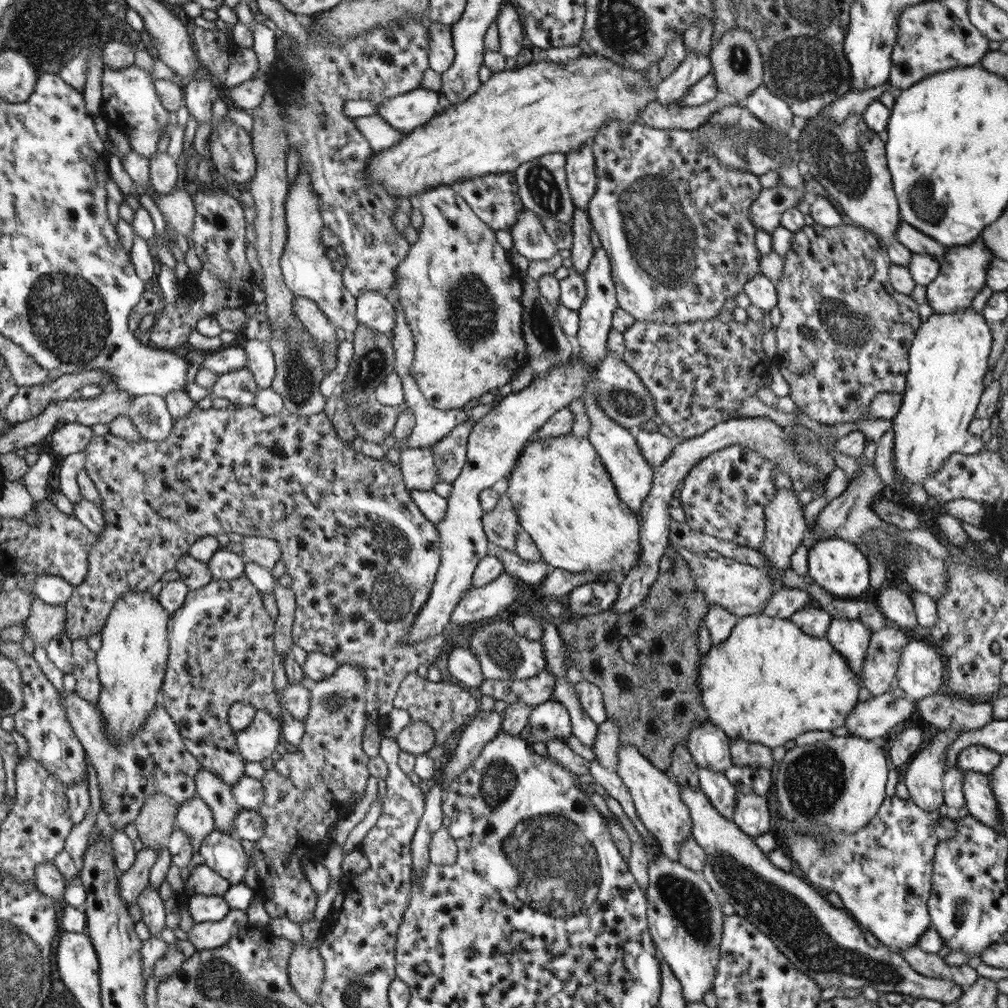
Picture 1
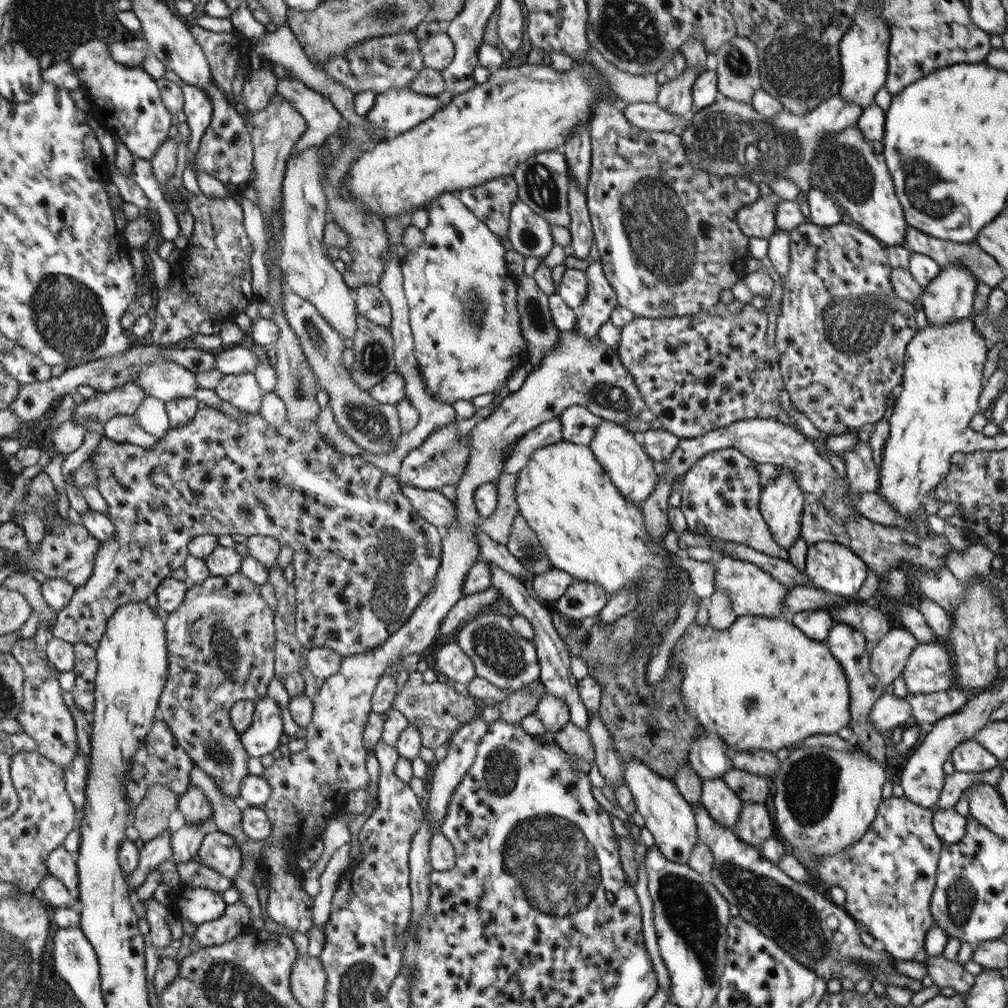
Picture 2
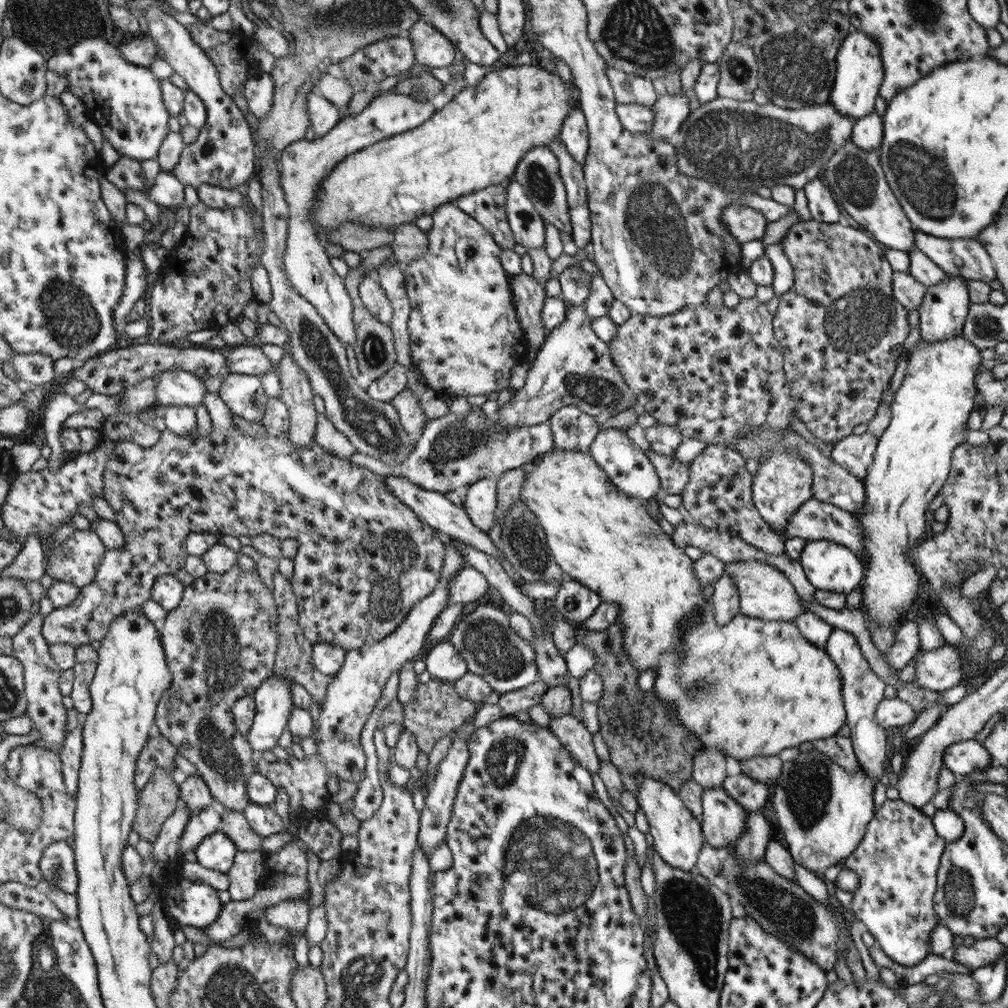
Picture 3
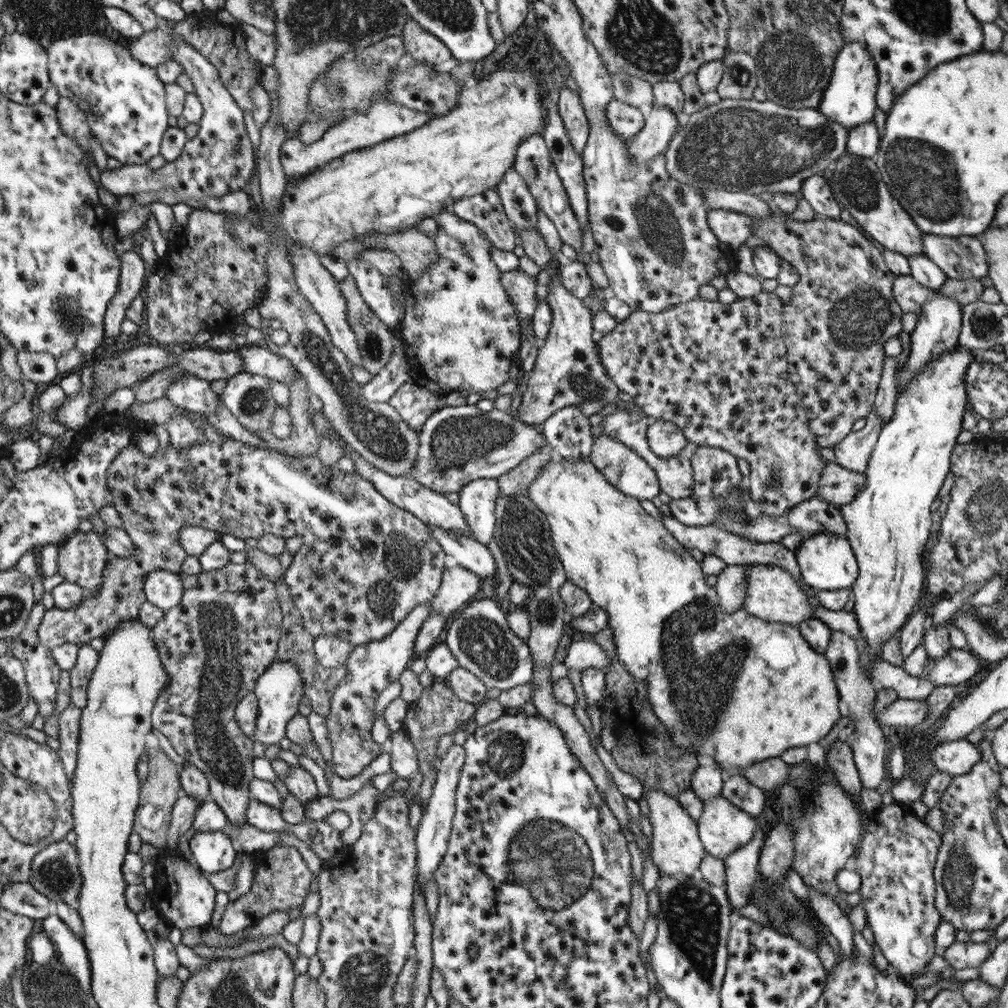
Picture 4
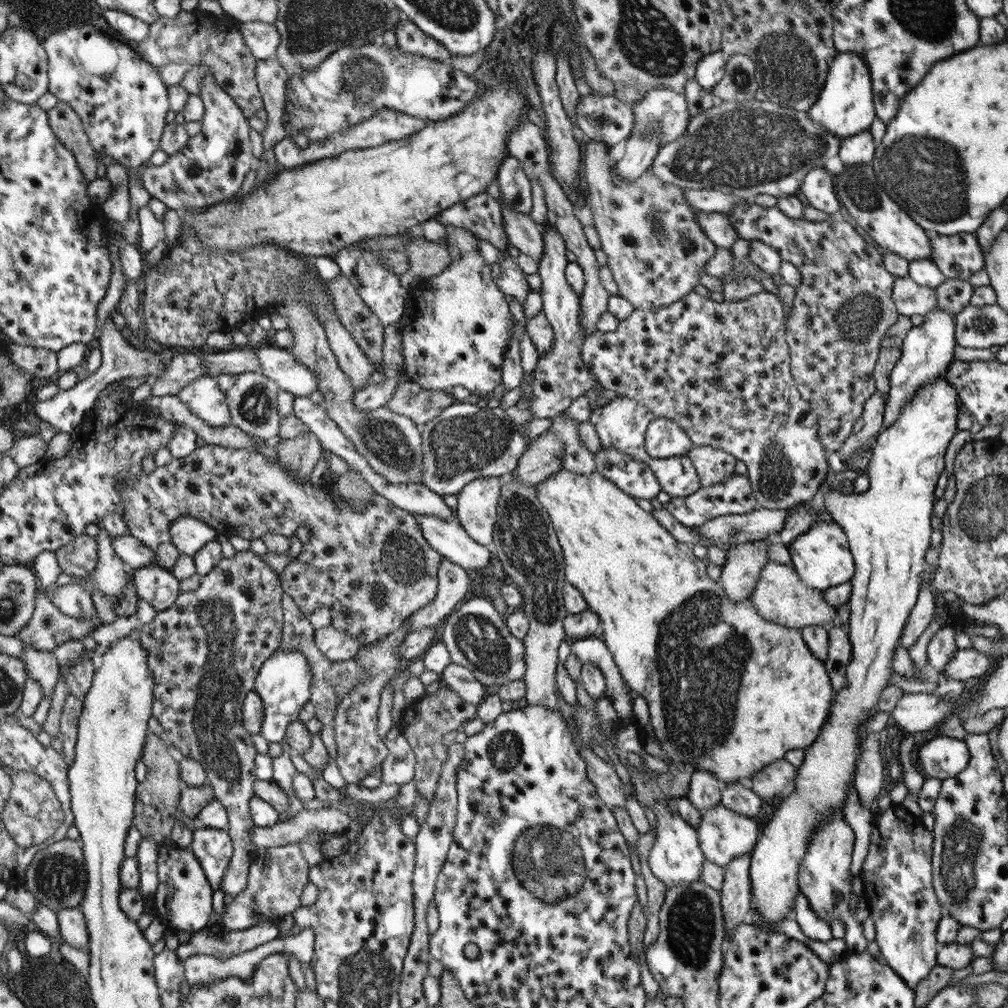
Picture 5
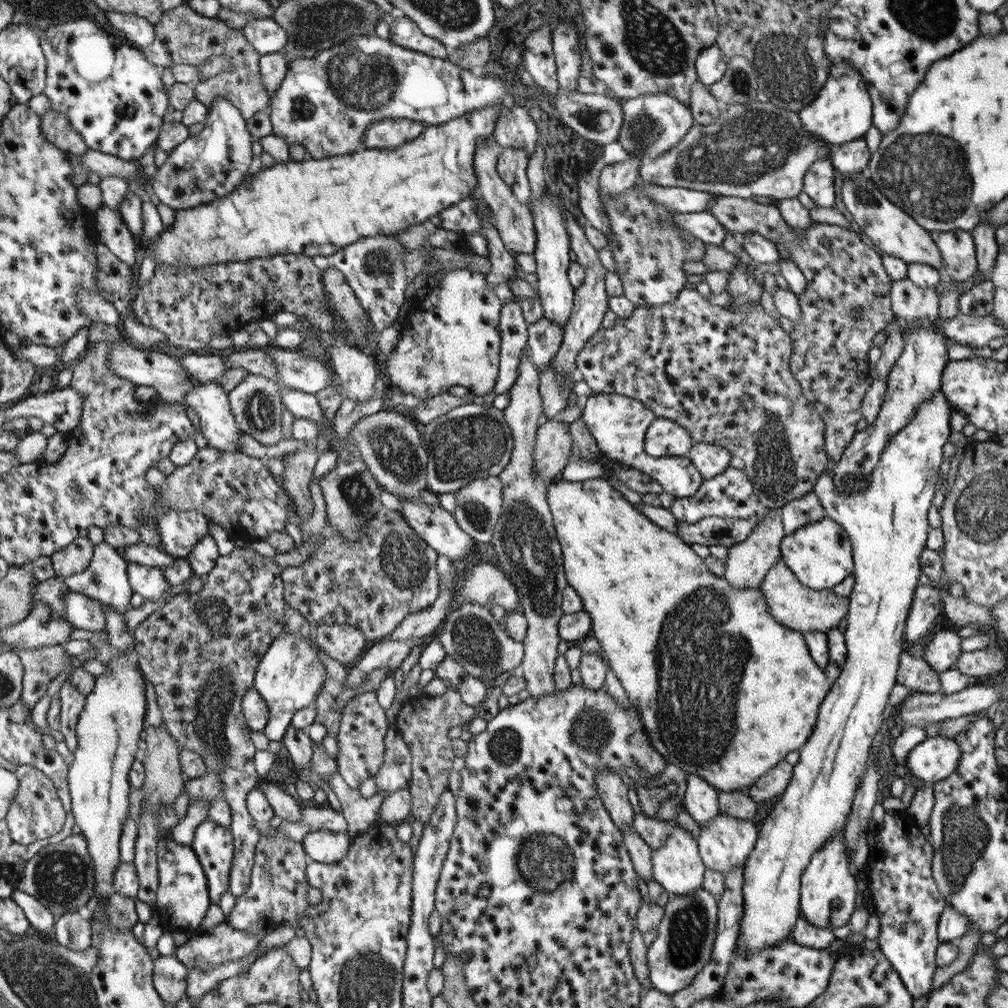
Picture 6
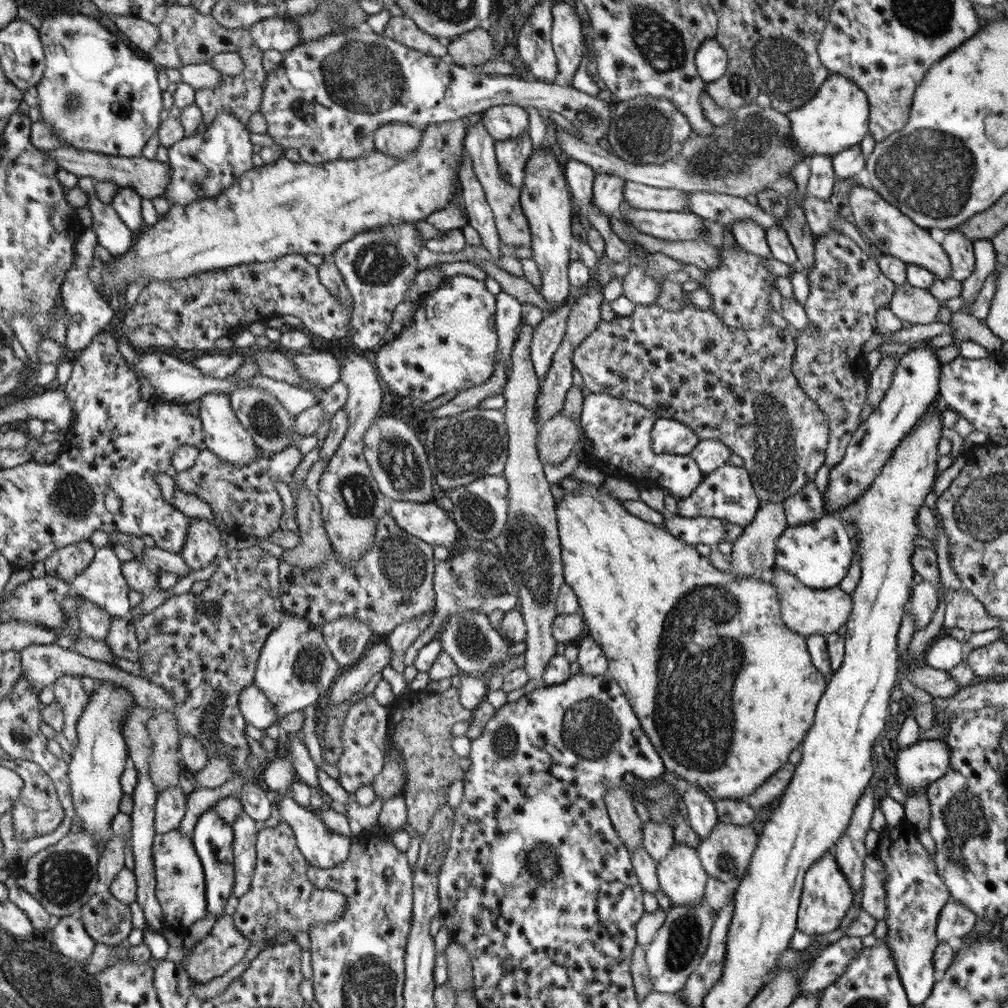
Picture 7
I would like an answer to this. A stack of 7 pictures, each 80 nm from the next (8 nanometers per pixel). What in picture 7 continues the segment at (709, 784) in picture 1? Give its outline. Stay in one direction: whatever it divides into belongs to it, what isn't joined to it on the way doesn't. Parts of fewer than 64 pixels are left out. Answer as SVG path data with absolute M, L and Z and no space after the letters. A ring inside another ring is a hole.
M718 821L709 836L702 840L695 849L707 874L731 885L731 883L738 883L740 877L747 873L758 841L759 835L750 825L738 826Z

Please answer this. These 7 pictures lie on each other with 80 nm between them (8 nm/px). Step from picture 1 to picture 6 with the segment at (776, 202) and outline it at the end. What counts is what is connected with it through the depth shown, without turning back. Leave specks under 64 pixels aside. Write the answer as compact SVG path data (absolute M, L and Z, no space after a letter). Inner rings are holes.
M705 210L702 212L674 213L674 225L692 235L702 243L722 246L726 238L726 228L718 223L714 214Z

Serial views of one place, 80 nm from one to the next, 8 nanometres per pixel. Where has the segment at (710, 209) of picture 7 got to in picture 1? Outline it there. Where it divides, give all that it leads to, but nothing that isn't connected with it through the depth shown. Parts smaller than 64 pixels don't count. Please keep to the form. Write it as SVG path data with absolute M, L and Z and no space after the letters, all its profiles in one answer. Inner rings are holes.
M815 223L813 226L804 226L794 233L790 250L784 258L783 273L775 287L777 290L777 306L781 312L780 323L775 328L777 350L775 363L788 386L790 398L810 420L819 424L832 426L837 422L855 422L861 416L869 414L870 403L878 393L903 394L906 388L906 375L909 371L909 348L914 340L916 331L920 328L921 320L918 314L919 305L910 295L899 294L894 291L889 279L889 261L886 255L884 242L863 228L856 228L848 224L840 224L836 228L825 228Z

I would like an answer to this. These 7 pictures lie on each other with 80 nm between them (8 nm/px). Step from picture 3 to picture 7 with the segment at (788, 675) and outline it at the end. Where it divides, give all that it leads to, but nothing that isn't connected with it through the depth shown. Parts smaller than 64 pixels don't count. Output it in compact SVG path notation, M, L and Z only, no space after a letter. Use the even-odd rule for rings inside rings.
M588 483L578 492L567 492L556 500L558 506L559 537L562 539L563 570L566 584L576 593L579 608L588 632L600 646L607 658L608 674L616 683L624 686L628 703L639 719L656 752L662 758L666 776L678 775L685 784L700 785L712 799L734 798L746 800L760 785L768 781L780 768L788 763L790 752L802 744L813 725L816 708L828 685L828 680L812 663L806 639L790 630L782 620L777 588L768 577L736 577L730 570L716 569L708 556L702 556L695 547L681 538L672 536L664 526L654 525L630 514L622 502L609 494L604 485Z

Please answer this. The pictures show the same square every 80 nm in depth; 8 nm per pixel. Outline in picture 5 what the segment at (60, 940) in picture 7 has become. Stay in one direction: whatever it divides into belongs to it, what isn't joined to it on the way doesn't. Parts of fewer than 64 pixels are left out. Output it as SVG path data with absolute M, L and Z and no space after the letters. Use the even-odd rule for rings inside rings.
M80 907L63 908L56 913L63 942L77 949L85 948L89 941L86 920Z

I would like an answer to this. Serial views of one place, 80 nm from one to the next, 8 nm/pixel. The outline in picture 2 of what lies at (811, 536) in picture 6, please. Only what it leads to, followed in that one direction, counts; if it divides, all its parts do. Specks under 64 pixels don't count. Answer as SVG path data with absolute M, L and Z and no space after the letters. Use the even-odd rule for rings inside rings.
M815 542L809 545L803 572L811 581L812 586L818 587L832 594L851 599L860 590L860 586L866 580L867 568L864 561L850 550L838 542Z

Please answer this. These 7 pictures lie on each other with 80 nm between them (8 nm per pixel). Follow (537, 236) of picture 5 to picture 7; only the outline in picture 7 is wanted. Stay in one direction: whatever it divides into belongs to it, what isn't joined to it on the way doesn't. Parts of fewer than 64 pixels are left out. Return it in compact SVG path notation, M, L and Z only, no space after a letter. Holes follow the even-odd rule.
M476 123L467 130L465 138L465 146L467 154L472 159L472 170L478 177L478 182L482 186L488 206L492 209L495 226L503 244L516 247L531 246L532 233L530 233L530 225L526 214L523 213L522 205L520 205L520 190L514 188L510 184L502 181L497 165L497 157L495 152L495 141L493 136L484 128L482 123Z

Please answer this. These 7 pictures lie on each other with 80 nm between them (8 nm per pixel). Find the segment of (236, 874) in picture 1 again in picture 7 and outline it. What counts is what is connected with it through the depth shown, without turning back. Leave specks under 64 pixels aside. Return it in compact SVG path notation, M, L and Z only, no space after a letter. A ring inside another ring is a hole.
M214 807L207 808L196 821L192 836L195 849L202 859L207 883L207 914L224 916L224 904L234 893L235 886L235 855L234 855L234 827L228 825Z

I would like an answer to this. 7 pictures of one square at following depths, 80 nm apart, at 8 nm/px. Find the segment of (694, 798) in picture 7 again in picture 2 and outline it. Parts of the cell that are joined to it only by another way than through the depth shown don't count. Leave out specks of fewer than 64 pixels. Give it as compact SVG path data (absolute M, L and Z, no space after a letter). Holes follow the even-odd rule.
M704 732L693 740L689 762L701 781L723 779L733 766L735 753L717 734Z

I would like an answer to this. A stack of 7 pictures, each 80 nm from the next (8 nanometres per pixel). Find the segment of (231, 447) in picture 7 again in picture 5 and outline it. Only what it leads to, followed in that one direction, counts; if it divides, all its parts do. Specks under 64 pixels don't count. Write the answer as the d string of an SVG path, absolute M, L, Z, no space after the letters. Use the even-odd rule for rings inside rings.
M210 375L197 378L194 382L182 387L176 394L192 414L202 418L205 424L214 428L231 425L231 411L225 392L218 387L217 378Z

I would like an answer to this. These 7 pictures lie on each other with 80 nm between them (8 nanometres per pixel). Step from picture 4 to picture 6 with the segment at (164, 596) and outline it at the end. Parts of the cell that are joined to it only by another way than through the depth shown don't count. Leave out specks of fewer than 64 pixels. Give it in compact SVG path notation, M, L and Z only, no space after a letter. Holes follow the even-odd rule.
M127 563L127 573L133 592L138 592L145 599L157 602L172 587L168 584L163 569L158 567Z

